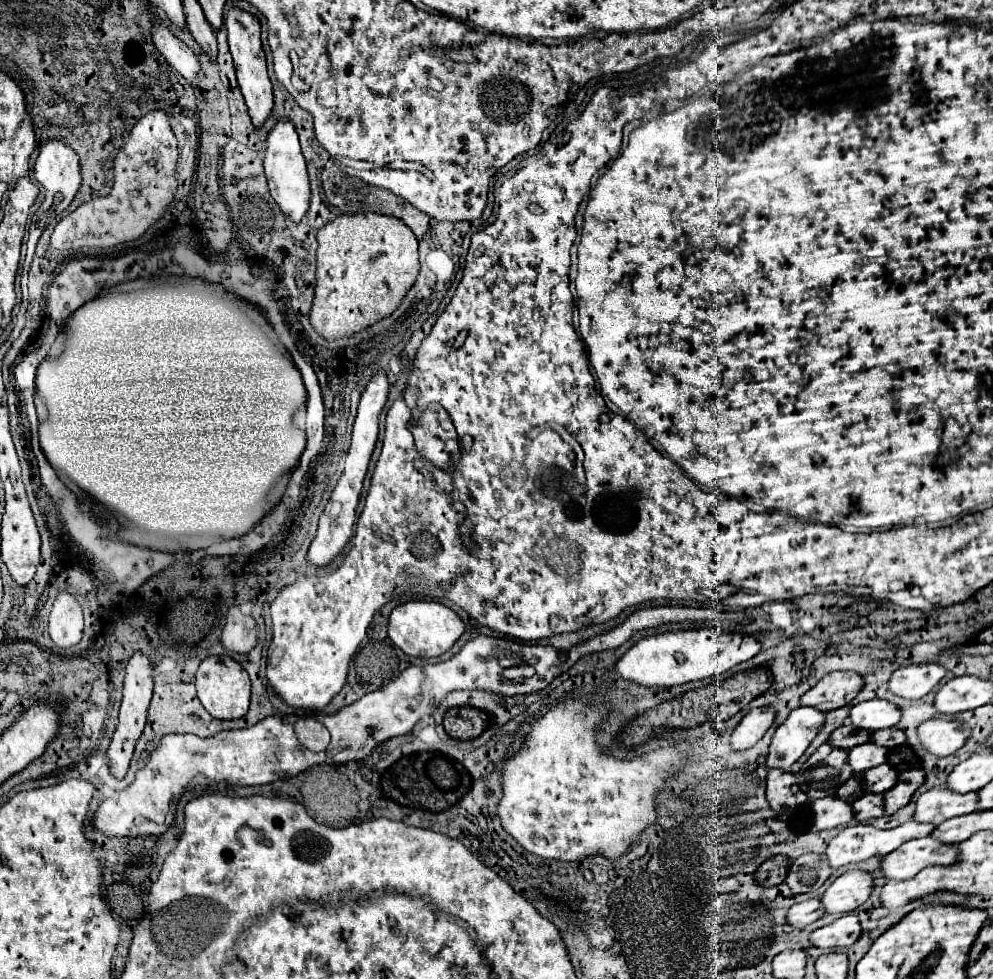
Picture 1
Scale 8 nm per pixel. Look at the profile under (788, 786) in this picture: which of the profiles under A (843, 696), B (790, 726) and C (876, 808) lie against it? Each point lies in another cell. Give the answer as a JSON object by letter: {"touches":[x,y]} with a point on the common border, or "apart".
{"A":"apart","B":{"touches":[779,768]},"C":"apart"}

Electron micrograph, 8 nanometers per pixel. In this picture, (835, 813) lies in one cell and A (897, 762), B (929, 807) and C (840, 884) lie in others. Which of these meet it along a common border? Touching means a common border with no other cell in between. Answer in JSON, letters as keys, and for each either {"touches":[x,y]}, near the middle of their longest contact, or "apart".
{"A":"apart","B":"apart","C":"apart"}

